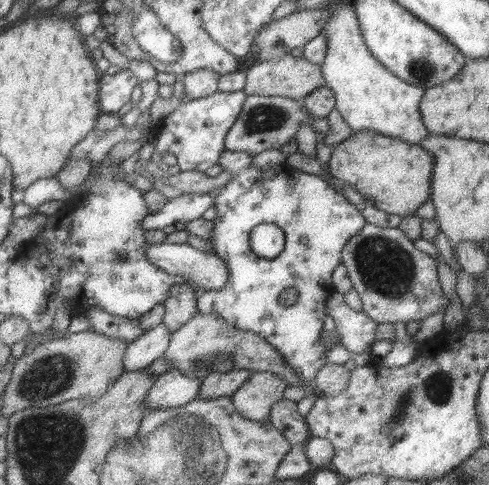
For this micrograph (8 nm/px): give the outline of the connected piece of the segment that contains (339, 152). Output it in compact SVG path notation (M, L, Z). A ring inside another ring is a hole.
M363 129L349 133L331 150L327 171L386 214L411 215L430 196L430 170L435 161L418 144Z

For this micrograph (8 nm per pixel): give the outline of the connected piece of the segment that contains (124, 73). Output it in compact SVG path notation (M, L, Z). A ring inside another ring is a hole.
M128 69L119 70L109 76L103 73L100 82L100 105L105 113L115 111L129 102L129 91L132 83L131 72Z

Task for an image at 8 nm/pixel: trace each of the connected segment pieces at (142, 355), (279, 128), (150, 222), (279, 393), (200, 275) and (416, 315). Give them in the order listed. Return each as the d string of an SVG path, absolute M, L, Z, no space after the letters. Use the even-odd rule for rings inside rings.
M158 324L144 330L124 350L123 365L127 372L144 370L153 360L161 357L170 339L170 330L164 324Z
M250 95L245 98L236 121L226 132L224 150L257 155L262 151L279 149L289 138L294 138L294 134L302 124L311 127L319 134L324 133L329 126L326 117L317 118L308 111L304 112L301 101L285 97Z
M191 193L169 199L156 213L147 213L140 220L143 230L162 229L170 224L187 224L212 206L214 197L210 193Z
M254 371L230 399L243 418L267 423L271 406L282 398L286 386L286 382L271 371Z
M146 243L144 257L167 274L186 278L195 286L206 289L219 290L228 275L222 258L187 243Z
M365 223L341 249L340 263L346 268L362 311L376 323L420 321L447 308L448 298L442 294L434 259L415 248L398 227Z

